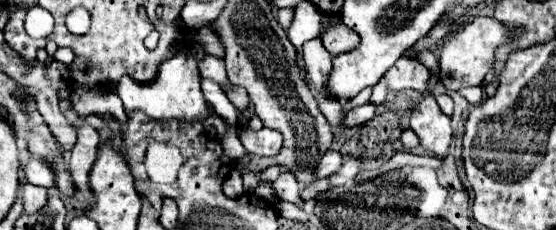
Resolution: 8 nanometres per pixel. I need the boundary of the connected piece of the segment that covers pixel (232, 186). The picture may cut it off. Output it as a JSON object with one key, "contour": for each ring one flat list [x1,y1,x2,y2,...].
{"contour":[[232,171,232,173,228,175,228,179,222,183,222,187,224,187,224,195,228,195,228,197,232,197,232,199,238,199,238,197,244,193,242,177,240,177,238,171]]}

